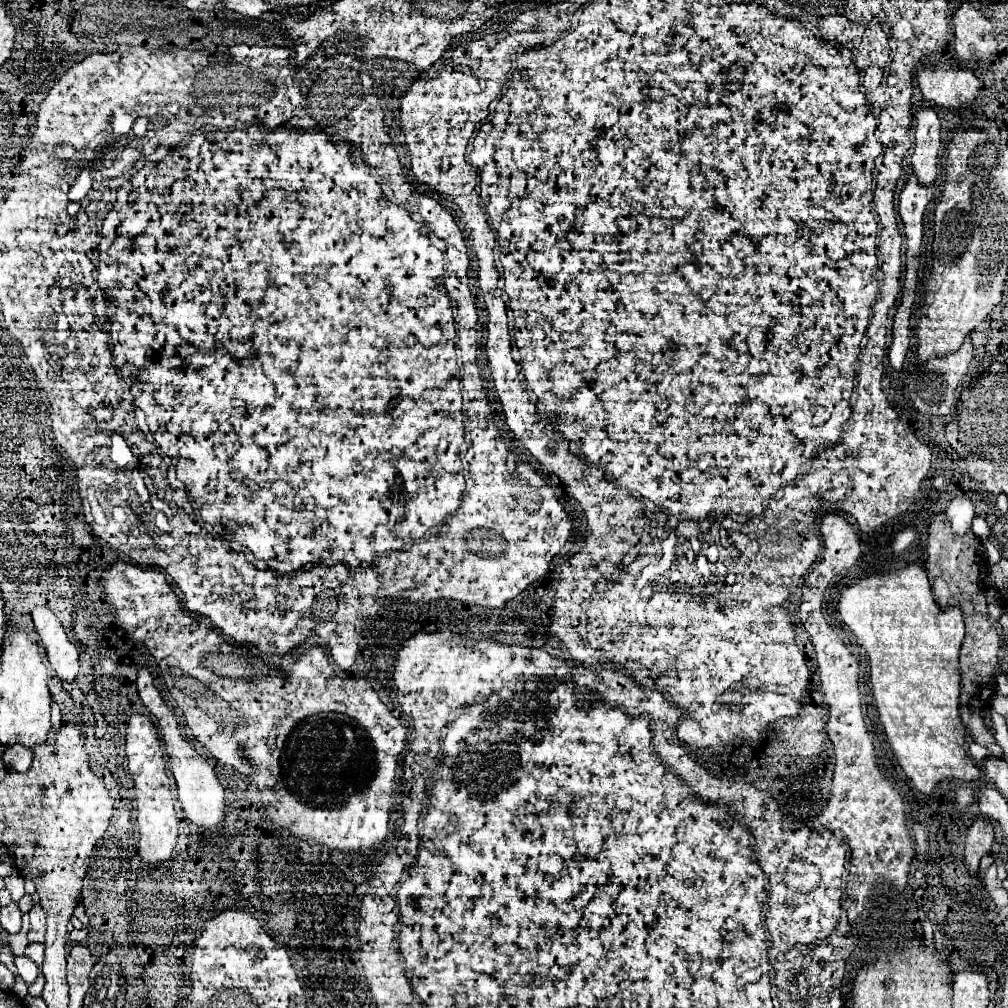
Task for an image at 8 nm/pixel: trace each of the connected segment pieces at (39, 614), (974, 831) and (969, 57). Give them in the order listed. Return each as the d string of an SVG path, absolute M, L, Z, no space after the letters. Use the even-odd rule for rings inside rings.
M34 607L32 621L40 635L40 641L46 649L46 657L58 677L66 683L72 683L78 675L78 649L68 639L66 629L48 607Z
M978 817L966 835L966 849L964 849L964 867L974 877L980 867L980 859L990 853L994 843L994 827L984 817Z
M968 3L954 13L954 37L954 49L960 63L988 59L998 47L990 21Z

